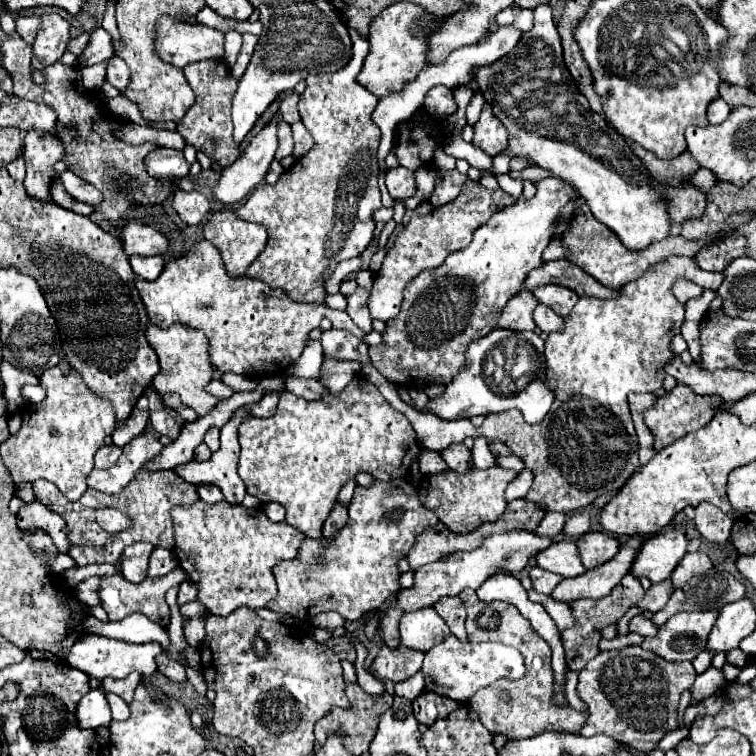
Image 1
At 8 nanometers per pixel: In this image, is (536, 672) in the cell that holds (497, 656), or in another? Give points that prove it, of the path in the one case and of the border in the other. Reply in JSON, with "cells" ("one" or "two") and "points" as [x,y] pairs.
{"cells":"two","points":[[468,640],[473,643],[499,642],[515,647],[521,653],[526,669],[525,674],[520,679],[499,679],[492,685],[478,690],[468,702]]}

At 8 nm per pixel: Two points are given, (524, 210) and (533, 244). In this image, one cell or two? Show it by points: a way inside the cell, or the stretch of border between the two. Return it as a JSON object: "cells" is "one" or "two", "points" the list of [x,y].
{"cells":"one","points":[[533,227]]}

